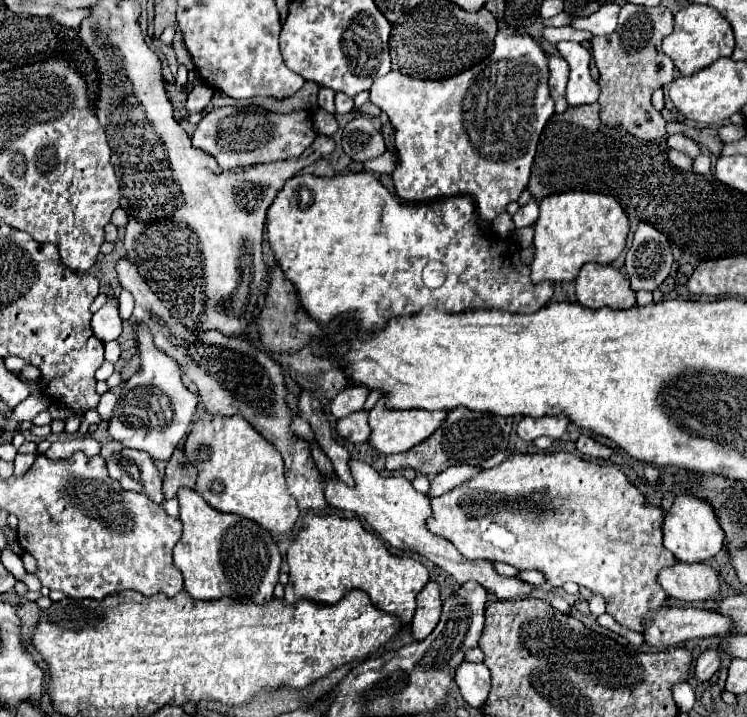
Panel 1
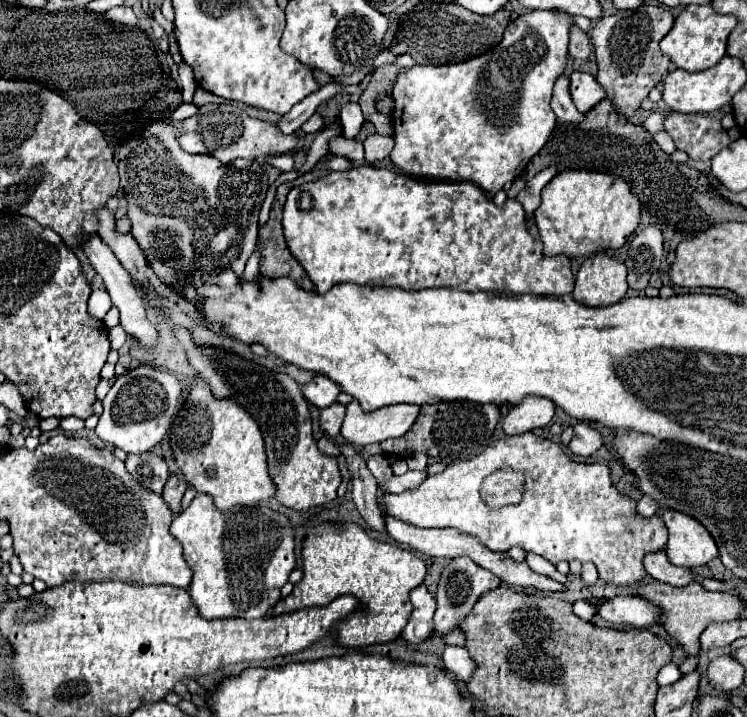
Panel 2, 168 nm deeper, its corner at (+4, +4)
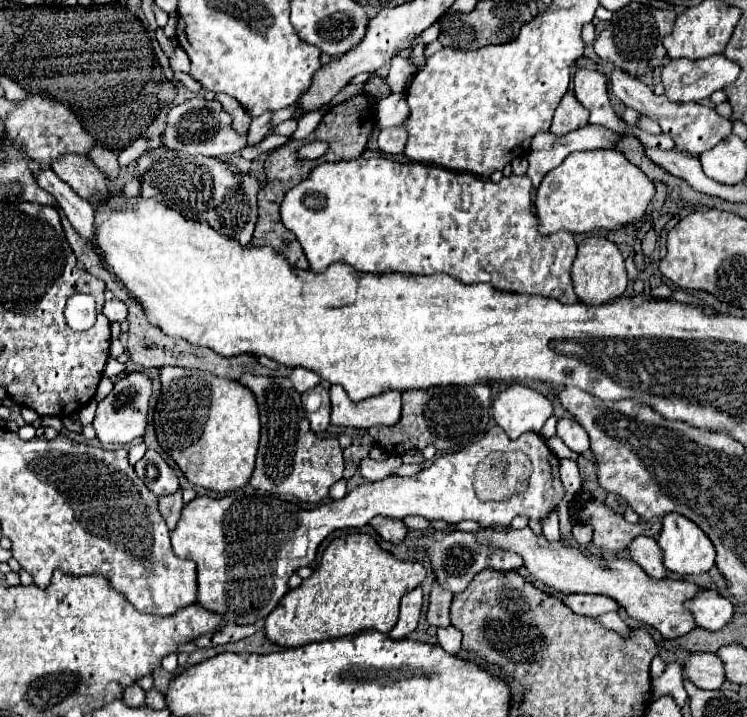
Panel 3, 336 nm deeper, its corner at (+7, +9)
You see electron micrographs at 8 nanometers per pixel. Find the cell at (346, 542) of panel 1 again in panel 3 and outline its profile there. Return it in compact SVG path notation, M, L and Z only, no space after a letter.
M363 532L347 534L341 538L335 538L323 552L321 564L313 570L313 574L301 582L299 588L289 590L279 606L267 616L265 620L265 634L269 640L281 646L305 646L311 642L325 642L343 638L349 634L357 634L361 630L377 630L377 632L391 632L391 628L397 622L399 616L399 602L401 598L417 588L425 578L425 568L419 562L399 560L391 552L383 550L379 542Z

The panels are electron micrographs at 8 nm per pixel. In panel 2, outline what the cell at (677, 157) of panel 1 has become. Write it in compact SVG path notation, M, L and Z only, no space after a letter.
M660 131L660 133L654 133L652 137L654 137L654 141L660 145L660 149L662 149L662 151L668 151L668 153L672 153L672 151L676 149L676 145L672 143L672 137L670 137L670 135L666 135L664 131Z

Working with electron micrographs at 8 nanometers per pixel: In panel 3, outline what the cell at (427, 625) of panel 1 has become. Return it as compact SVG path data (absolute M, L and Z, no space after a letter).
M415 588L409 594L405 594L403 600L401 600L399 620L393 626L393 630L389 632L389 636L399 640L399 638L405 638L407 634L411 634L419 624L421 608L423 608L423 592L421 592L421 588Z

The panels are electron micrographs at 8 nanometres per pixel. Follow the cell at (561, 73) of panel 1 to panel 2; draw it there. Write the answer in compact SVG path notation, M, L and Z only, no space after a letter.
M560 77L554 85L554 97L552 97L552 109L558 117L558 123L580 123L584 121L584 115L576 111L572 97L570 97L570 79Z

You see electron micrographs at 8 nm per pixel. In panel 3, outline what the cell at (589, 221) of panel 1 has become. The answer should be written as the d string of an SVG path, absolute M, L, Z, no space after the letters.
M589 150L589 152L573 152L565 158L561 166L551 170L547 178L541 182L535 198L539 230L543 236L551 236L559 230L567 230L571 234L591 234L595 230L619 230L621 226L639 222L645 214L647 204L655 194L655 184L621 152L617 150Z

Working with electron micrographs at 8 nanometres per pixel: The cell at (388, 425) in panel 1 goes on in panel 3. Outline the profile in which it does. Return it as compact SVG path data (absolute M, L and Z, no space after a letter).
M331 386L331 424L351 426L351 428L373 428L373 426L393 426L401 418L401 394L389 390L385 394L353 402L341 386Z

